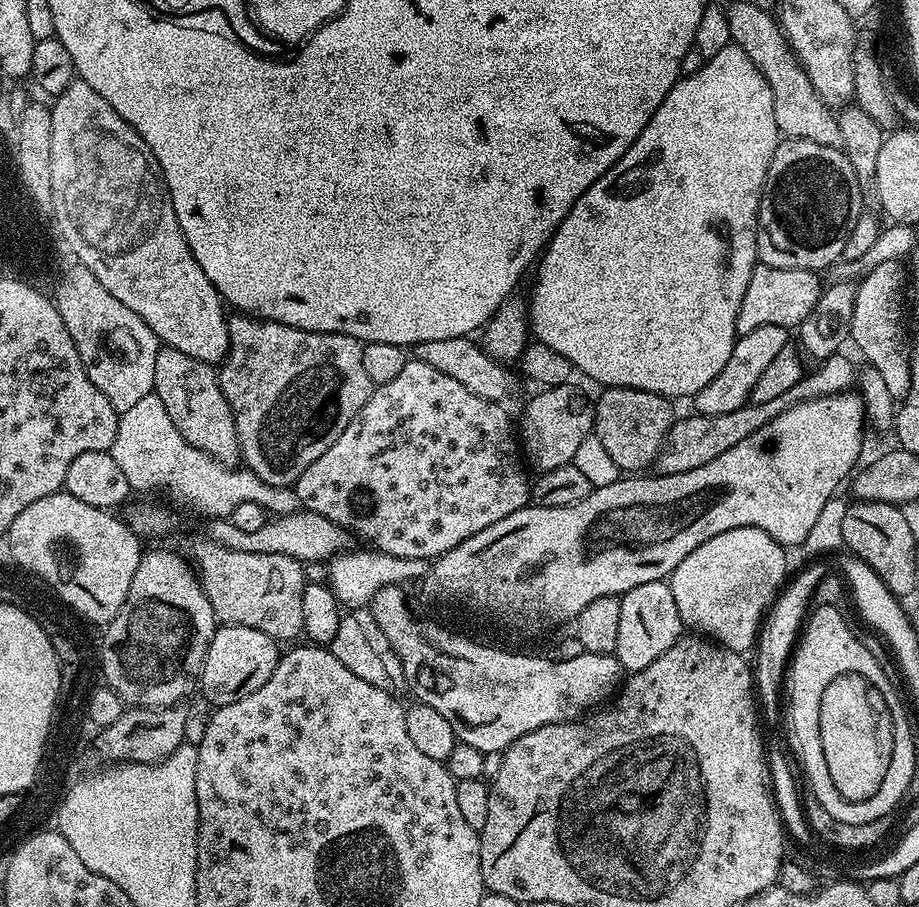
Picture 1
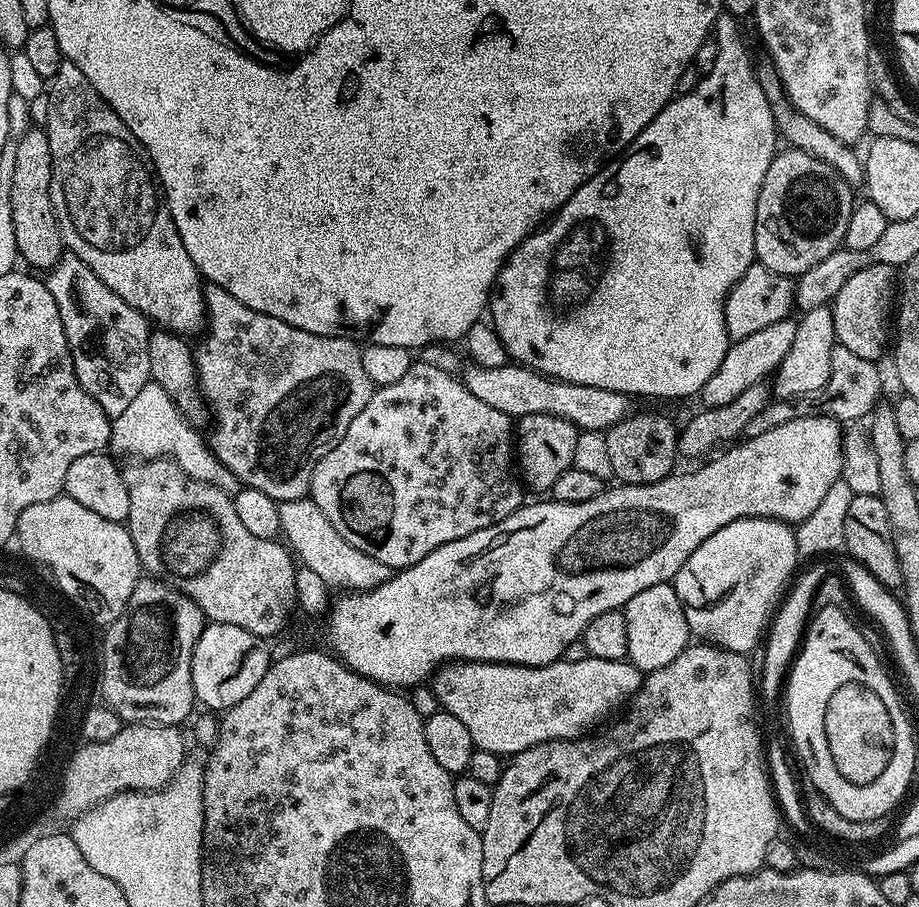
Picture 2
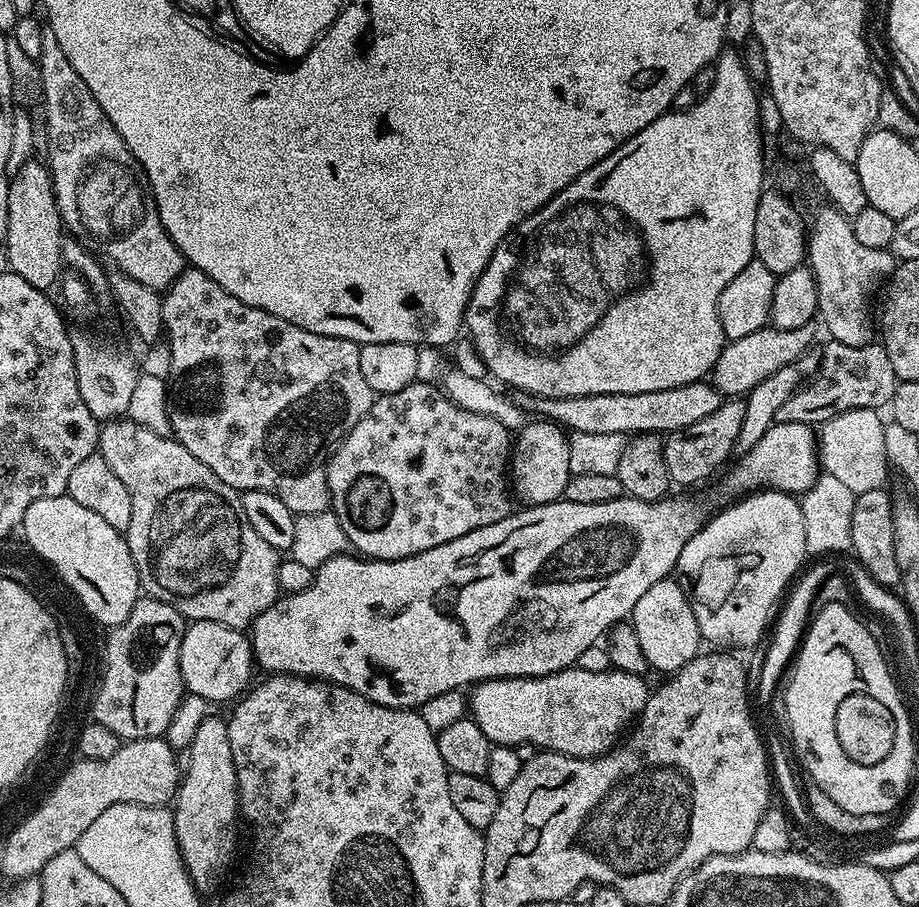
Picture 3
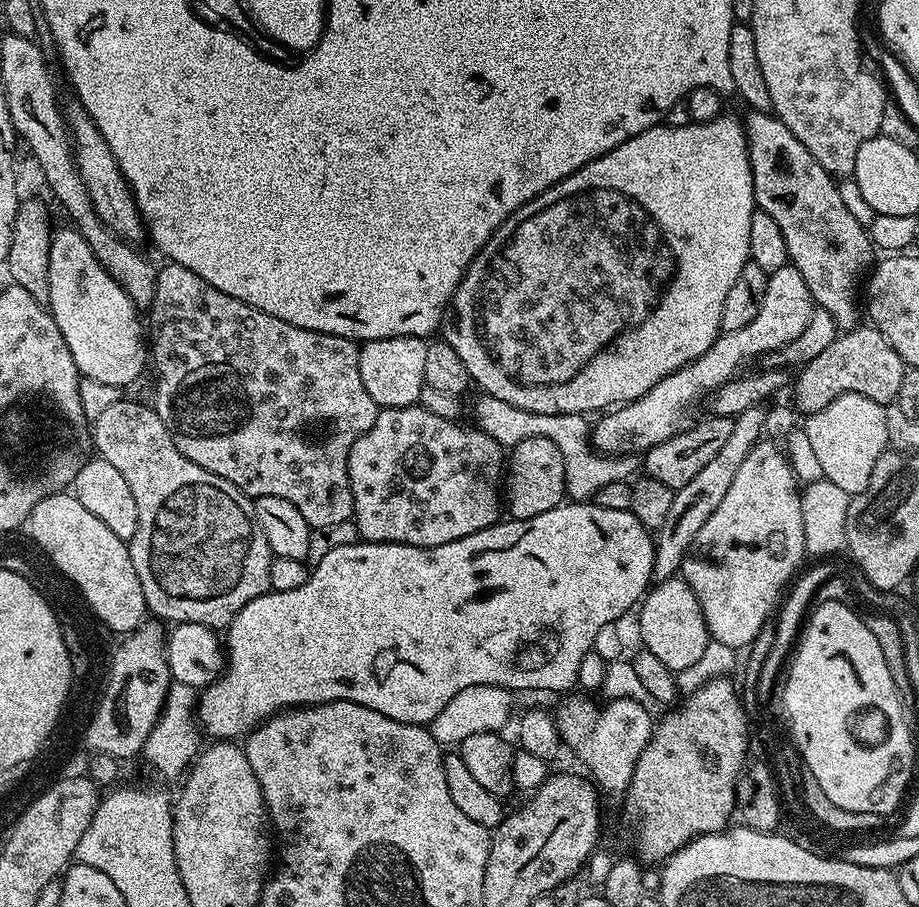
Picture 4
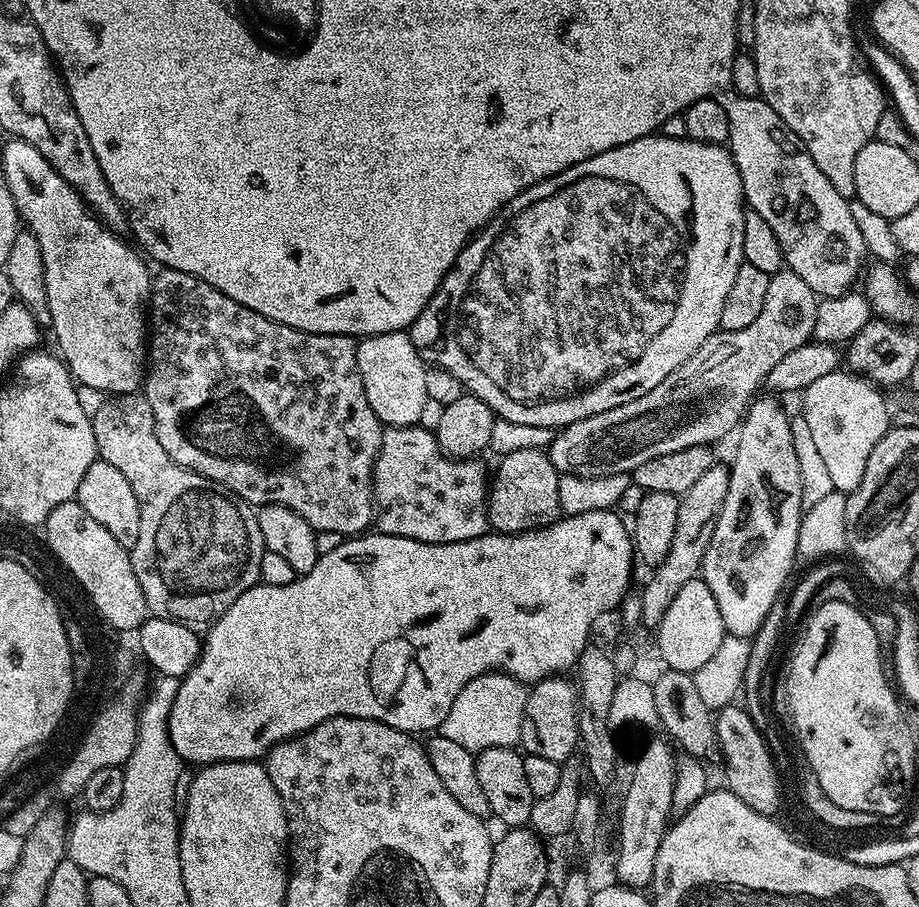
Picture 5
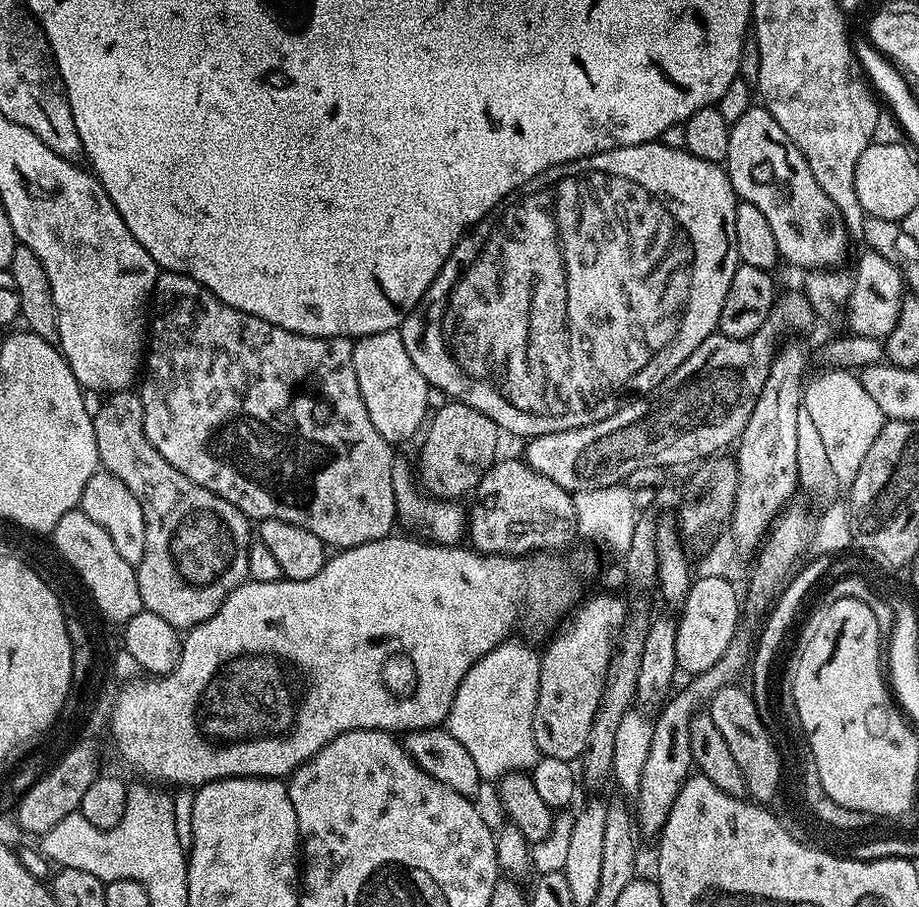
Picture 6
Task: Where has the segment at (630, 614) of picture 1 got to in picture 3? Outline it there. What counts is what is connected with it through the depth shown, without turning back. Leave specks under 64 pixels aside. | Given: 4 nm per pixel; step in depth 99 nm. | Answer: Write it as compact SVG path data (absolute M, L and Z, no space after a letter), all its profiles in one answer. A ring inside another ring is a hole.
M675 579L654 582L654 586L650 586L642 598L638 598L630 623L638 634L638 643L642 646L642 654L646 656L649 669L657 668L664 674L674 673L702 651L702 637L694 618L692 603L688 601L687 591Z

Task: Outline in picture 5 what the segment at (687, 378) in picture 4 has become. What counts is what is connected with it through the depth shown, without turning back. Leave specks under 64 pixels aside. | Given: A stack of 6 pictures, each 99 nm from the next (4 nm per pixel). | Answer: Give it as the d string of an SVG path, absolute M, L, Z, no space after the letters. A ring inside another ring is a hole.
M787 270L771 273L766 302L753 324L745 326L743 330L717 330L690 359L678 366L678 370L658 382L658 386L654 386L650 394L642 394L642 398L634 398L634 402L614 406L614 410L594 414L582 422L574 422L559 429L546 448L550 462L554 462L556 471L561 474L598 478L623 472L632 474L636 467L650 459L686 450L688 447L715 445L715 440L722 439L732 427L733 431L743 421L749 404L764 388L764 379L770 374L770 370L774 370L774 366L778 366L780 359L786 358L790 350L798 350L798 346L812 340L817 303L816 292L810 290L810 286L806 286L806 282L798 278L798 274Z

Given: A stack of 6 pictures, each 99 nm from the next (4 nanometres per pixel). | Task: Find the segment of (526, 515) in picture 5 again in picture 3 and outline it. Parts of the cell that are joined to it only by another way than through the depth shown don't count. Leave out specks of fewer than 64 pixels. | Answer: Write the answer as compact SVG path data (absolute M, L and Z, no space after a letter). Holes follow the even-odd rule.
M547 418L535 419L529 424L527 421L515 433L514 443L510 448L510 488L528 506L549 504L561 499L568 480L573 476L570 470L569 433Z

